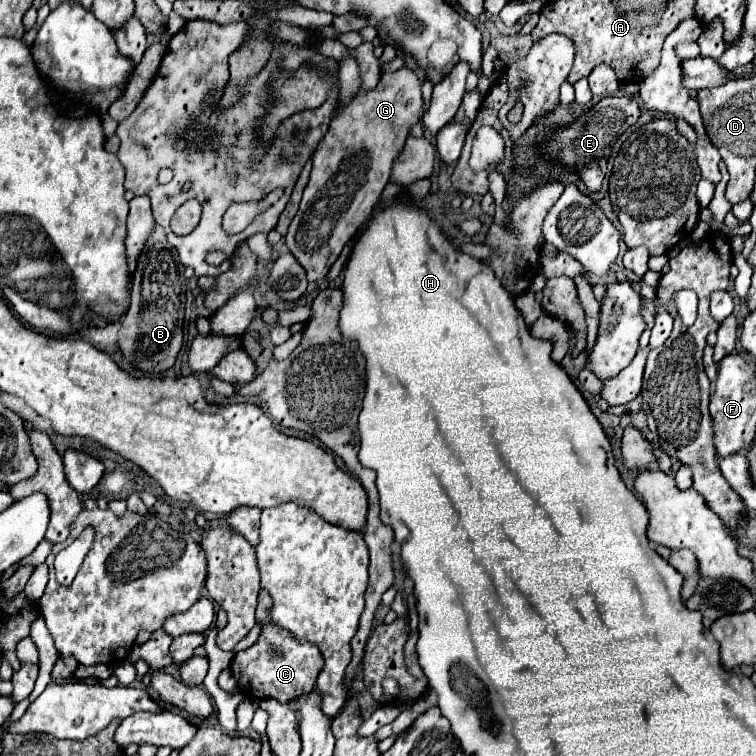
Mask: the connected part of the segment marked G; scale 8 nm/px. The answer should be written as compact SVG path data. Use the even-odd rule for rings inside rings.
M402 67L396 73L382 73L376 89L358 93L356 99L348 107L344 107L338 117L332 119L326 137L320 141L312 157L314 169L304 189L300 209L292 219L290 229L284 237L290 253L296 257L296 261L300 261L300 265L304 265L304 269L308 269L310 283L324 279L328 275L332 263L340 257L344 245L354 237L358 227L370 217L372 207L380 201L380 193L390 179L392 163L400 155L400 149L404 147L408 129L414 123L418 123L422 115L424 115L424 101L418 77L414 71Z

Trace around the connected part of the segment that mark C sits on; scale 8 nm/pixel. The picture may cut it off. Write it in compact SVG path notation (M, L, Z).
M260 591L256 621L262 623L262 635L252 647L234 655L230 671L232 671L234 679L238 681L240 693L246 699L272 697L280 703L288 703L288 701L294 701L296 697L312 691L312 687L318 679L318 673L324 667L324 659L322 659L320 649L316 649L316 645L306 643L306 641L298 641L286 629L273 625L268 615L271 607L270 593Z

